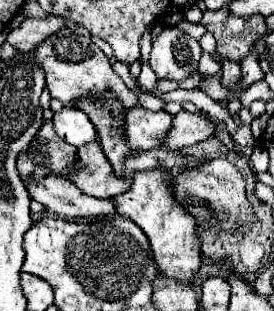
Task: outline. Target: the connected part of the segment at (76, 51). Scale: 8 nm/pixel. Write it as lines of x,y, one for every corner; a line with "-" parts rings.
63,28
61,32
49,36
41,46
35,48
35,56
39,60
39,66
45,70
49,94
53,98
61,100
63,104
75,102
83,96
95,98
103,92
115,92
115,96
119,96
119,102
123,104
123,108
131,110
133,106
137,106
137,94
147,92
147,88
143,88
143,86
139,86
137,92
129,90
125,86
125,82
113,72
109,58
103,54
103,50
89,36
79,36
69,28

